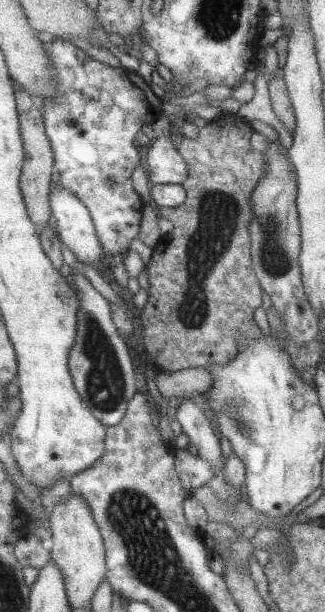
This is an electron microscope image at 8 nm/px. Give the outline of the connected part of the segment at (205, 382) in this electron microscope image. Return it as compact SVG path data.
M206 366L189 367L167 374L159 371L153 380L165 402L169 397L189 399L203 393L209 387L210 375Z

